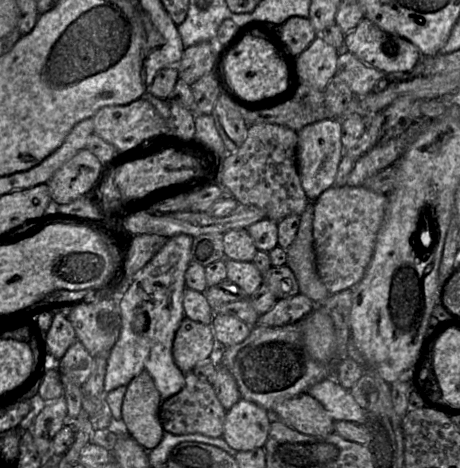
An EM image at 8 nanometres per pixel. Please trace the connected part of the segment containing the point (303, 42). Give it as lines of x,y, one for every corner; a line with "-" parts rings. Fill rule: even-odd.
293,16
280,26
280,39
288,46
296,60
317,35
309,18

